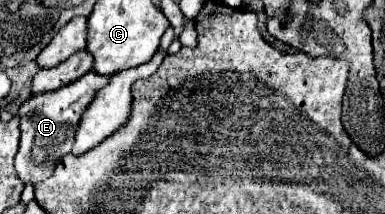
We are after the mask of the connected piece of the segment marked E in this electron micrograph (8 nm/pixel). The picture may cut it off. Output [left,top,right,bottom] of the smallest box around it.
[16,73,110,183]

